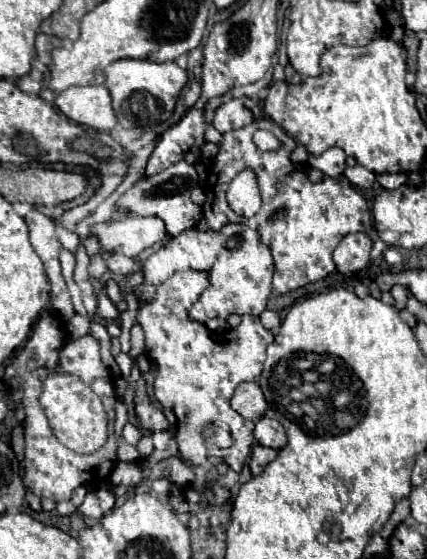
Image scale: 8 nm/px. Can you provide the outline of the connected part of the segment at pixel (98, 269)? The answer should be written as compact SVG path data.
M94 255L92 257L92 263L90 263L90 277L100 277L100 275L104 275L106 271L108 271L108 267L106 267L106 259L104 259L104 255Z

